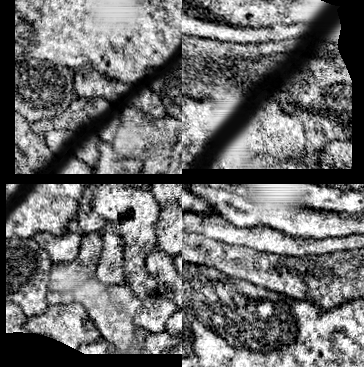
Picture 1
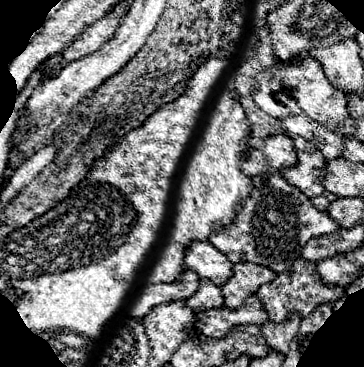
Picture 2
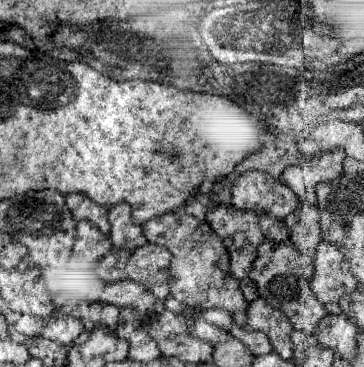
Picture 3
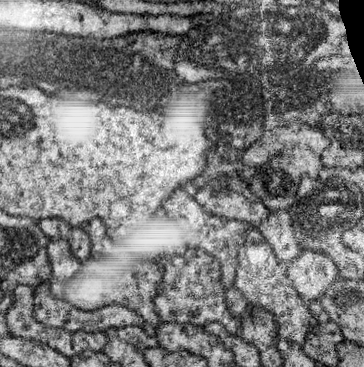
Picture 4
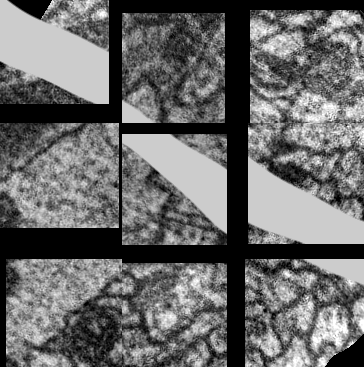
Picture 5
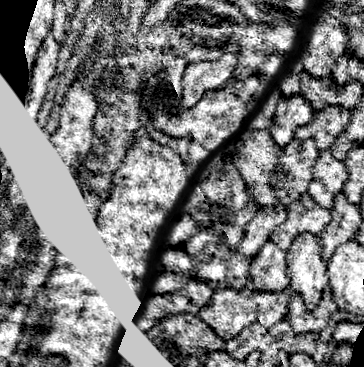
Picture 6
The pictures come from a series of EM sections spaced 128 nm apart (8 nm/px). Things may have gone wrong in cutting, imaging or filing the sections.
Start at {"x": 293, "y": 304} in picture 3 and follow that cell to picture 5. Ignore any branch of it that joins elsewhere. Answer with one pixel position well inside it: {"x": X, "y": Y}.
{"x": 325, "y": 134}

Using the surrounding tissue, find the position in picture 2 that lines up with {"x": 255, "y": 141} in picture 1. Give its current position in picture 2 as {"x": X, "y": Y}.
{"x": 243, "y": 77}

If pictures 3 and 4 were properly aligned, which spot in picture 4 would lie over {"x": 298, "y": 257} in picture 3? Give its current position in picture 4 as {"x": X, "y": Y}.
{"x": 278, "y": 272}

